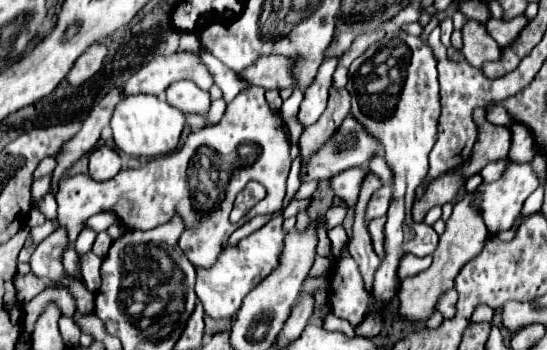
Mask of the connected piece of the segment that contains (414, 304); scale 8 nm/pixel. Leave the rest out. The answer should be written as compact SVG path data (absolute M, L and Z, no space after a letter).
M464 195L460 201L454 203L454 211L450 215L450 219L446 221L446 231L440 235L440 243L438 243L438 249L434 251L434 261L432 265L414 275L414 277L408 277L402 281L400 285L400 313L414 321L414 323L422 323L426 321L432 313L434 313L434 303L436 299L454 287L454 279L458 275L458 271L472 259L476 257L484 243L488 239L488 229L486 229L486 223L482 221L482 217L478 217L478 213L474 213L474 209L470 209L470 197Z

